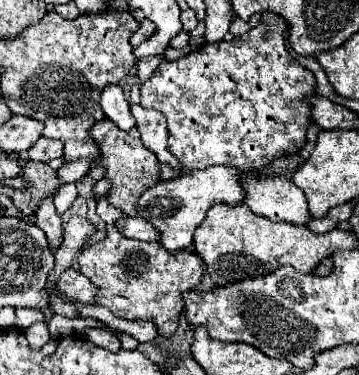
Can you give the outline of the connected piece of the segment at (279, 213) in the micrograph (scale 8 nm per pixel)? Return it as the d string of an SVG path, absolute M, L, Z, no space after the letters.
M247 176L245 192L249 192L249 196L245 198L245 204L255 214L261 214L273 222L289 222L289 224L297 224L297 226L307 226L307 222L311 218L303 190L297 188L285 176Z

